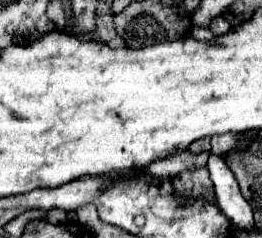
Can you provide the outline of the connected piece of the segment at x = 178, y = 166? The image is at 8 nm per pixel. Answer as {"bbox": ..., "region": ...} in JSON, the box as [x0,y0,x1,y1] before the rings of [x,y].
{"bbox":[144,153,210,177],"region":[[[174,153],[174,157],[168,157],[166,161],[158,161],[158,165],[150,165],[150,169],[144,169],[150,175],[158,175],[158,177],[172,177],[176,173],[182,173],[186,169],[192,167],[204,167],[206,165],[206,157],[210,153]]]}

